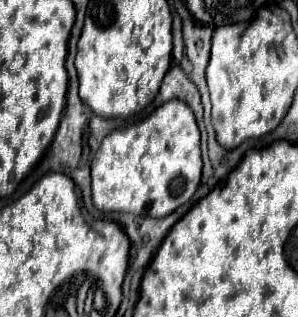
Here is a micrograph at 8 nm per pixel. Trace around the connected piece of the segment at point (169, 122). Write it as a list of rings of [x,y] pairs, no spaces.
[[[172,99],[158,107],[148,119],[130,125],[126,129],[112,131],[102,147],[94,155],[92,167],[92,203],[100,211],[122,211],[140,217],[166,217],[174,213],[180,205],[190,201],[194,195],[202,173],[202,157],[200,157],[200,129],[196,125],[194,113],[180,99]]]

